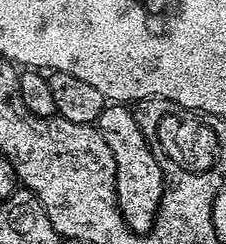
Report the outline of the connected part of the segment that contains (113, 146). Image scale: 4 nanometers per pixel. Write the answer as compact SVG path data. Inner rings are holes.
M122 102L107 103L96 121L96 127L100 138L108 142L108 150L112 150L112 158L116 158L118 208L122 211L122 217L126 219L127 225L138 226L134 224L144 223L146 215L149 212L151 215L152 206L162 202L164 169L158 164L158 158L146 141L146 135L140 130L138 117L133 107Z

